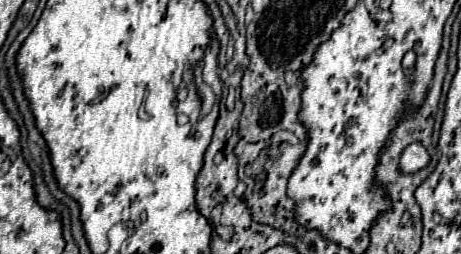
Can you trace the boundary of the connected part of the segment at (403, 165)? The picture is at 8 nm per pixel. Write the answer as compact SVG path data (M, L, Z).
M419 142L408 145L401 153L399 160L399 170L413 174L421 170L429 162L429 154L426 148Z

